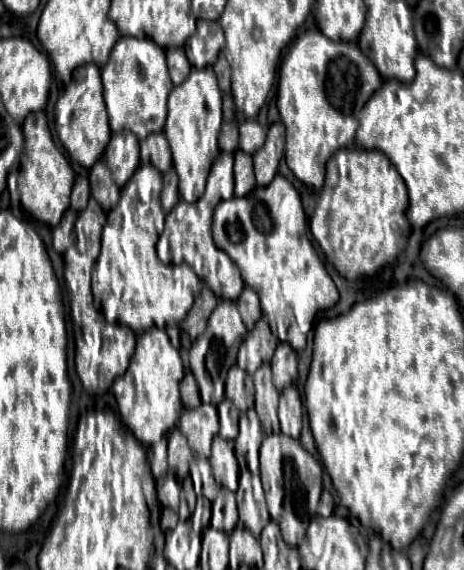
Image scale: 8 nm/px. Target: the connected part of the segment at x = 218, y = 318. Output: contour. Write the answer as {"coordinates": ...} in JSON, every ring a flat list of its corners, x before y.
{"coordinates":[[228,299,218,301,216,309,210,315,210,321,208,321,206,329,210,329,218,339,222,339,224,349,228,353,230,351,236,353,242,339,246,337,246,327,240,319,238,307,236,307,234,301,228,301]]}

